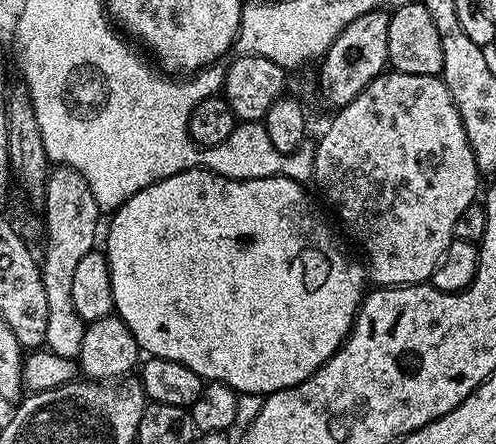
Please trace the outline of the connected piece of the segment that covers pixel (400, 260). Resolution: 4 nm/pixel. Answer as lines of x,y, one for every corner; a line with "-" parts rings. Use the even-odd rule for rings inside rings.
389,69
379,77
375,77
375,81
371,81
371,85
367,85
367,89
359,93
359,97
355,97
334,115
337,116
330,121
329,128
321,135
321,140
315,143
312,182
317,183
318,189
329,198
330,205
337,210
337,215
345,222
346,229
357,238
358,245
365,250
365,255
369,258
368,278
372,282
374,279
374,284
382,287
404,287
411,283
432,280
435,265
439,265
439,257
443,257
447,245
451,245
455,221
459,221
459,213
463,213
463,209
467,209
467,205
471,205
478,198
479,172
475,153
467,141
467,129
463,129
463,117
459,117
459,109
444,79
435,75
412,75

